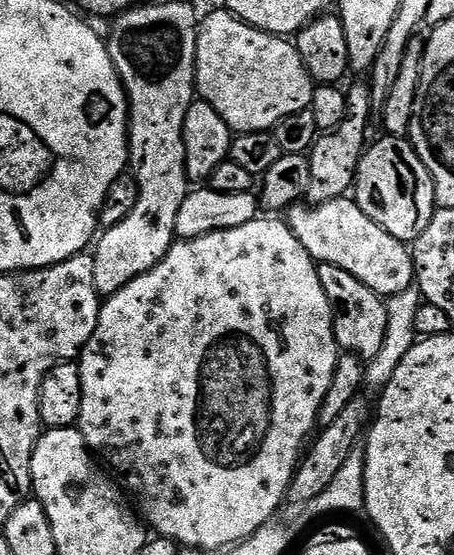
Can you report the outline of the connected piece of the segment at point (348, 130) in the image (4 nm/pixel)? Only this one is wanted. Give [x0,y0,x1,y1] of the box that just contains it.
[307,84,375,205]

